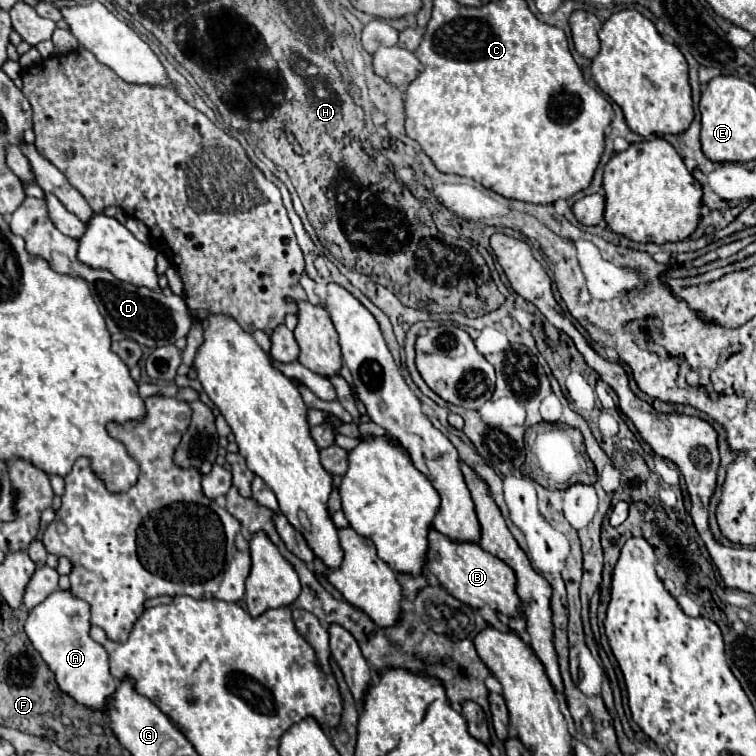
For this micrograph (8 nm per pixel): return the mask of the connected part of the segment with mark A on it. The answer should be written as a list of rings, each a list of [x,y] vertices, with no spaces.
[[[54,590],[44,602],[34,606],[24,624],[28,638],[40,656],[48,662],[56,674],[58,686],[70,694],[76,702],[104,710],[108,696],[116,690],[118,680],[108,670],[108,654],[104,648],[90,638],[90,606],[78,598],[72,590]]]

